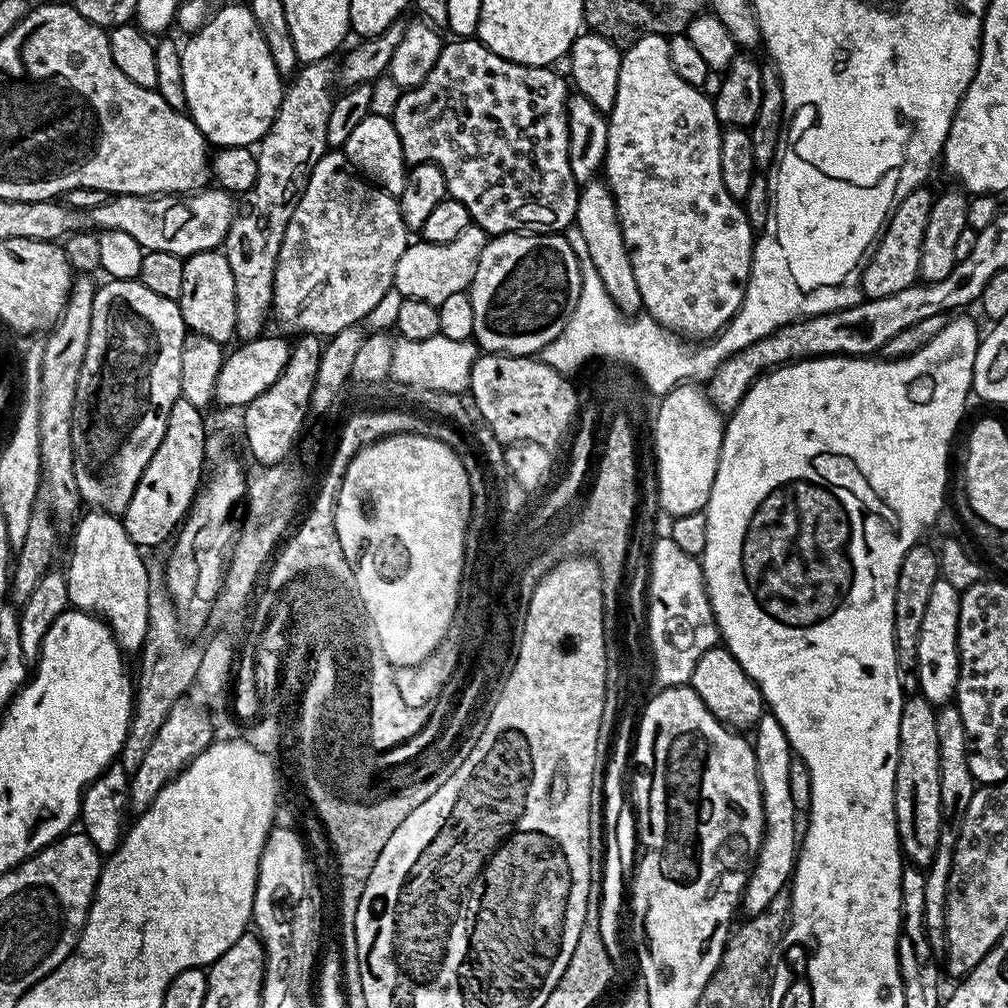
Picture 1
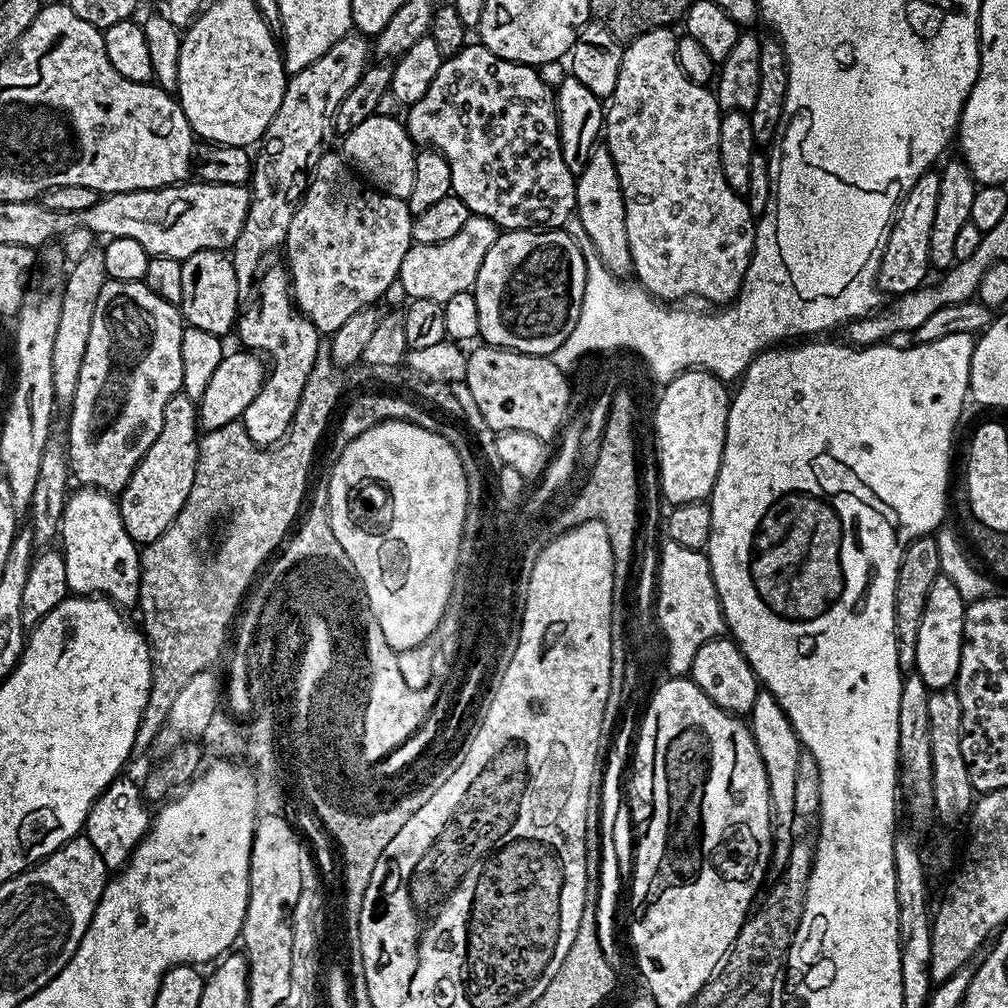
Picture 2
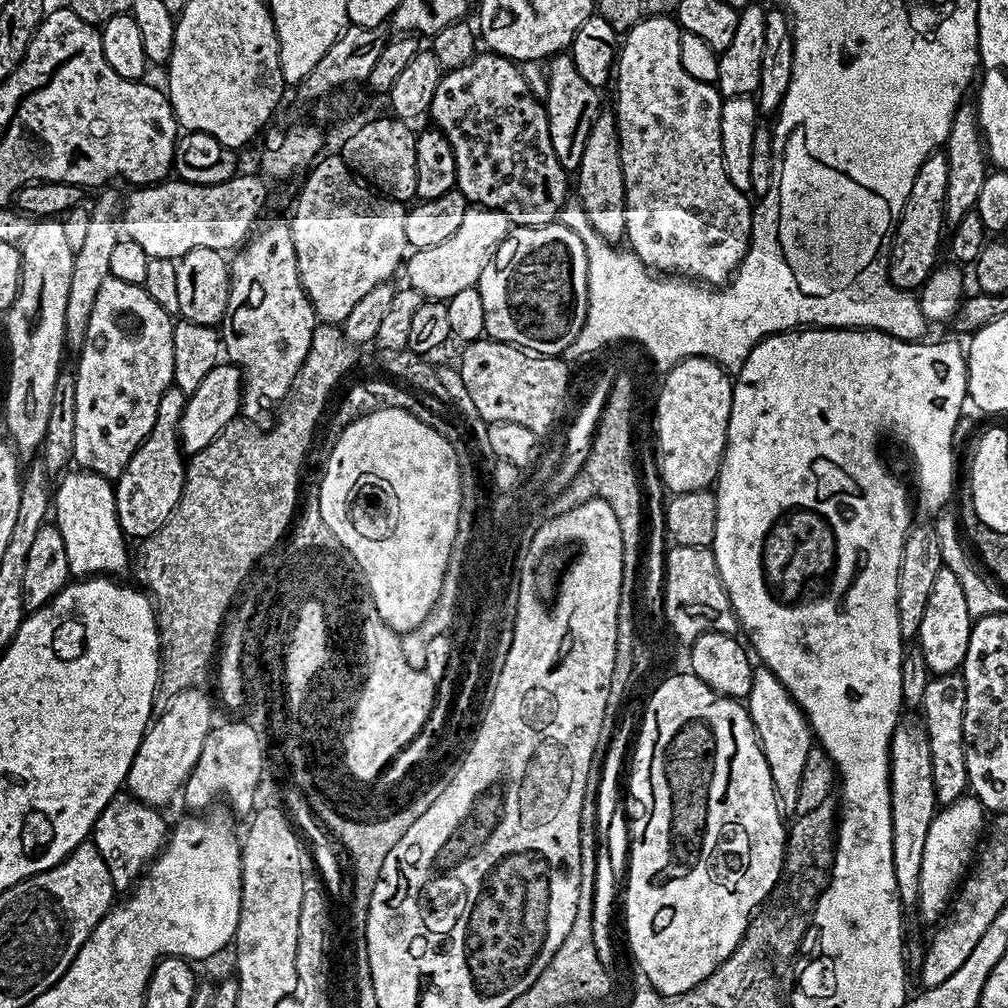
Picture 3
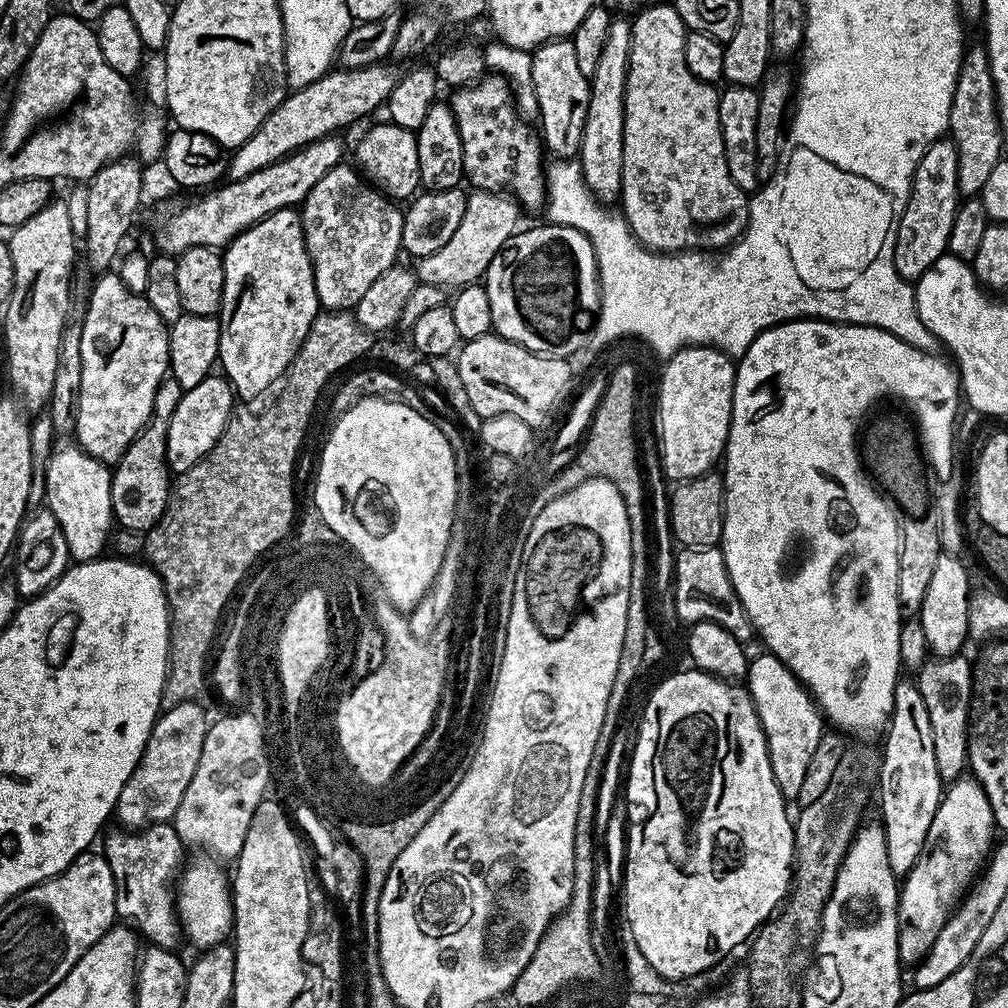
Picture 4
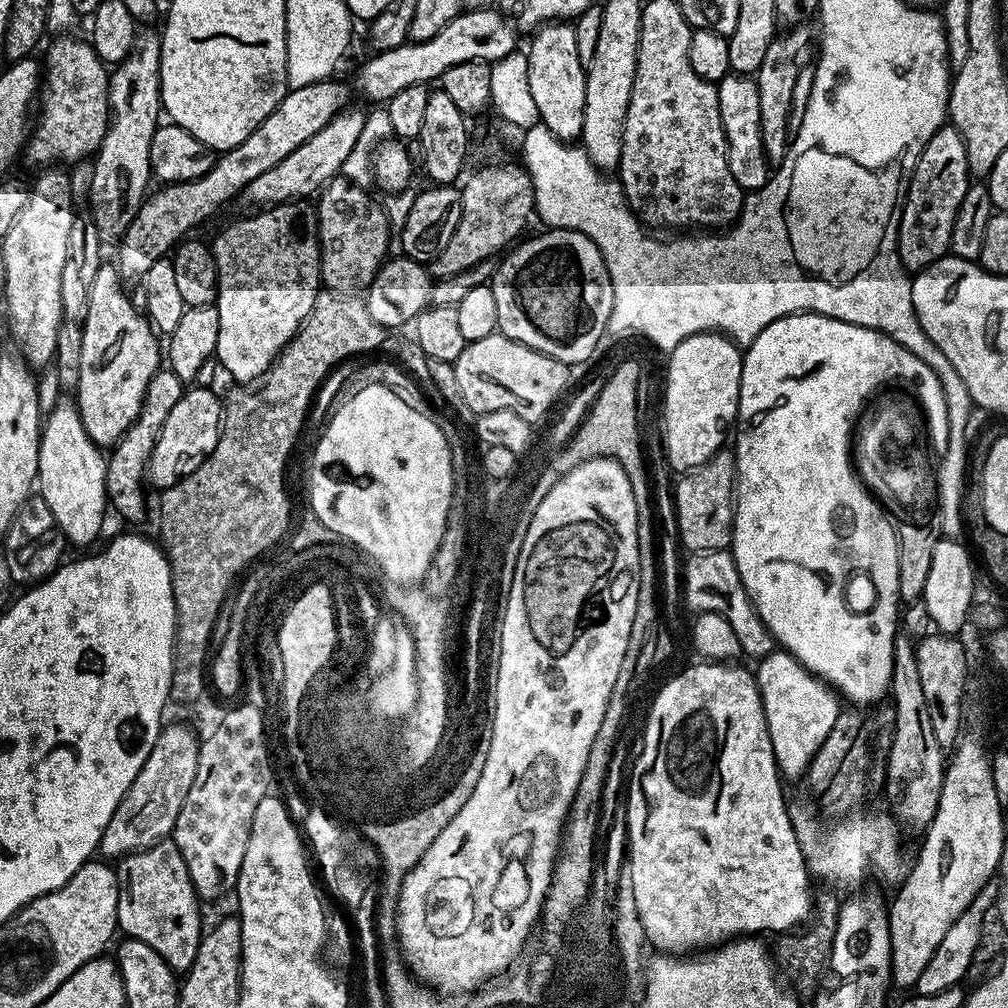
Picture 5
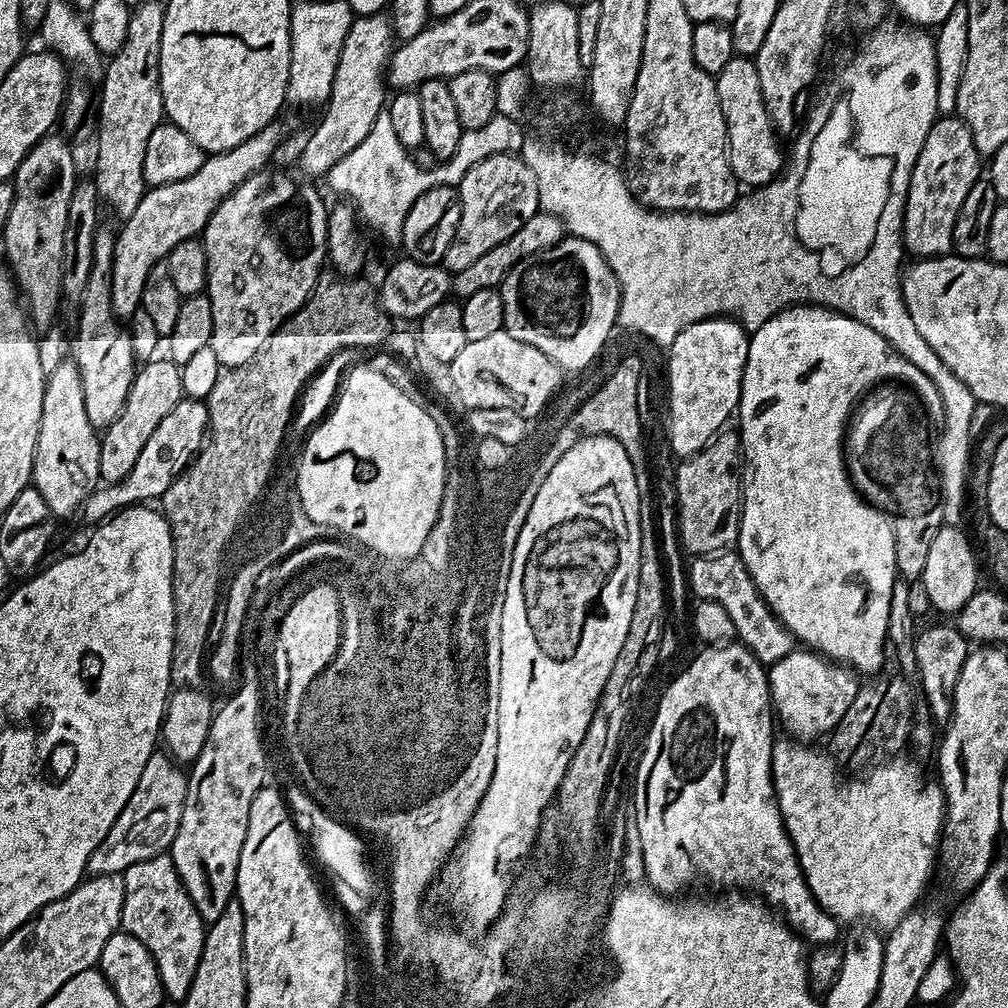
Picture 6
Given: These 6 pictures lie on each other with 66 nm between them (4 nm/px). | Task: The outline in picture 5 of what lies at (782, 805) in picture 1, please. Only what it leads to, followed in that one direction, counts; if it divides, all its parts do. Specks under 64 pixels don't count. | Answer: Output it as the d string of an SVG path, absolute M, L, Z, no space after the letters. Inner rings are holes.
M774 650L759 657L757 664L760 665L754 668L754 675L777 769L785 781L796 780L799 776L801 779L833 729L842 709L841 697L832 685L824 683L813 672L808 672L786 651Z

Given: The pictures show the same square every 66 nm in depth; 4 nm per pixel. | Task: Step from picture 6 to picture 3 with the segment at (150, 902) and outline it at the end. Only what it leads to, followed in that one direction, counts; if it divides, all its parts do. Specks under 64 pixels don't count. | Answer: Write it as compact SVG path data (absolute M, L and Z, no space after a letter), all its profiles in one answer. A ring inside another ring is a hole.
M118 794L98 814L92 827L91 844L102 854L106 870L110 870L112 887L124 894L144 875L149 864L163 849L164 841L170 835L170 824L164 821L159 807L143 804L131 794Z

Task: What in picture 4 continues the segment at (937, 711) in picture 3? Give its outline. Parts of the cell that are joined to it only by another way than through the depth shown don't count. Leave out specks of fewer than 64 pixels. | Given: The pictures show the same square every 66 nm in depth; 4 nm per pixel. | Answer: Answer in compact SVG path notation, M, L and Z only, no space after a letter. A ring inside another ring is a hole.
M964 654L937 655L924 661L914 679L930 714L930 731L934 734L934 759L941 781L961 779L968 768L968 715L972 709L972 665Z

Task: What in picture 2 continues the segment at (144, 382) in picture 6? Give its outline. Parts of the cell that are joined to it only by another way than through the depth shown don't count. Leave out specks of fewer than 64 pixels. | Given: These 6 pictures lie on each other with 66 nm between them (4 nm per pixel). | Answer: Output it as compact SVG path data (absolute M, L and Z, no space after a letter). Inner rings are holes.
M177 394L174 398L170 398L170 402L166 402L166 414L162 418L162 431L158 433L158 438L154 438L154 446L150 446L150 450L146 450L142 462L138 462L134 474L130 474L130 482L126 482L126 486L118 494L122 526L126 526L126 534L130 534L130 538L137 546L154 542L154 538L166 534L170 522L174 522L174 518L178 518L178 510L182 510L182 506L186 506L186 498L190 498L190 486L194 486L194 470L199 453L197 401L183 394Z

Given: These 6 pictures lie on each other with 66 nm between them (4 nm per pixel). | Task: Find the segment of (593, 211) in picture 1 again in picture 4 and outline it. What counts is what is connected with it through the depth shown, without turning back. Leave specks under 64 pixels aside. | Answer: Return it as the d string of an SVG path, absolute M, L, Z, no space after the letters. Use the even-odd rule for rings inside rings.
M624 18L613 19L610 34L606 34L606 46L602 46L602 55L598 58L598 67L590 78L590 106L586 110L586 126L582 130L582 146L578 163L586 186L605 206L615 205L619 201L622 190L624 95L631 41L631 23Z

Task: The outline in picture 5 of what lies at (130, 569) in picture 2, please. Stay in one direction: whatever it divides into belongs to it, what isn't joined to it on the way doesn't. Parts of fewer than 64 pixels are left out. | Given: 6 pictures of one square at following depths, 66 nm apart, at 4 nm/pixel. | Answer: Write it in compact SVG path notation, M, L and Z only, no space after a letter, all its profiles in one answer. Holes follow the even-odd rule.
M64 398L46 417L40 429L38 450L38 495L50 506L56 525L72 544L88 544L104 524L104 504L109 503L106 490L105 453L86 434L80 421L80 410L71 399Z

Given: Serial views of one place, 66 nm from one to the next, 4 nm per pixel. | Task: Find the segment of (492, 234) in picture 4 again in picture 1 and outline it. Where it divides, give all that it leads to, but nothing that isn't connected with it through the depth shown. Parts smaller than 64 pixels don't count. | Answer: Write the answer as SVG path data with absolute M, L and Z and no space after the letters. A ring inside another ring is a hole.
M470 226L462 230L462 234L454 238L454 242L435 244L421 239L420 244L409 243L394 269L395 291L400 291L399 295L405 300L418 298L422 302L430 302L437 306L454 294L468 292L472 287L478 262L482 258L482 250L488 245L489 239L488 233L478 227Z

